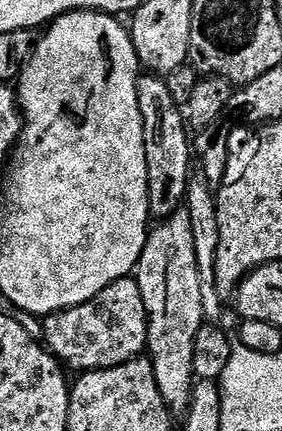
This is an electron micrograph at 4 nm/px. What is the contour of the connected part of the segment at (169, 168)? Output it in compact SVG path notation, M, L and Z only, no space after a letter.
M152 73L140 76L141 112L145 115L145 148L149 158L149 210L164 221L174 211L182 210L189 198L189 181L195 174L195 147L189 144L187 115L164 78Z

